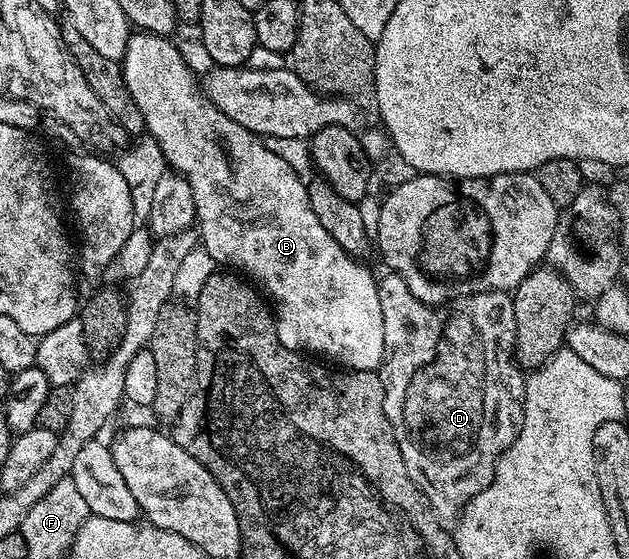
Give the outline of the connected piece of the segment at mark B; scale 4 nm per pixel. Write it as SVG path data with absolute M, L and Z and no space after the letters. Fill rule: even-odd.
M133 32L122 68L126 87L130 87L130 95L142 115L147 134L161 145L167 164L185 177L192 187L198 237L203 248L216 262L225 261L228 264L225 266L235 267L241 274L247 275L271 298L278 339L287 349L307 351L321 358L333 357L341 361L336 363L349 370L379 370L385 360L386 338L382 335L377 278L372 278L371 271L362 265L364 263L355 256L349 256L322 227L310 205L308 187L301 174L294 172L286 159L278 159L278 155L274 155L274 151L270 151L257 134L234 123L234 119L213 105L201 90L200 93L196 90L196 81L183 55L168 40L164 35ZM223 148L233 157L232 165L224 161Z

